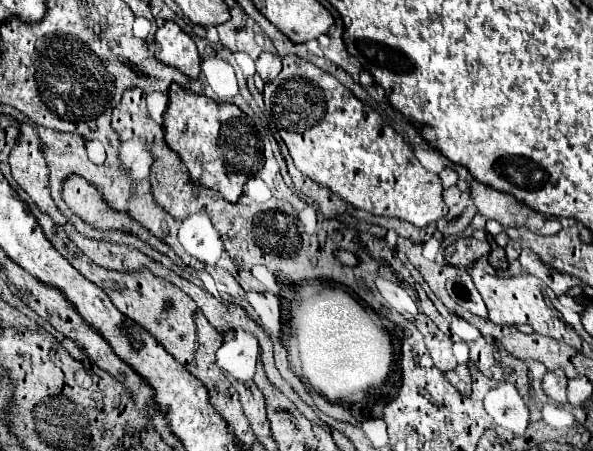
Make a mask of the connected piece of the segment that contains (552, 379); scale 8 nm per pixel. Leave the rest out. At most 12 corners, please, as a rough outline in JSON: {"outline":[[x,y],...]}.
{"outline":[[546,373],[544,393],[556,403],[566,403],[566,375]]}

